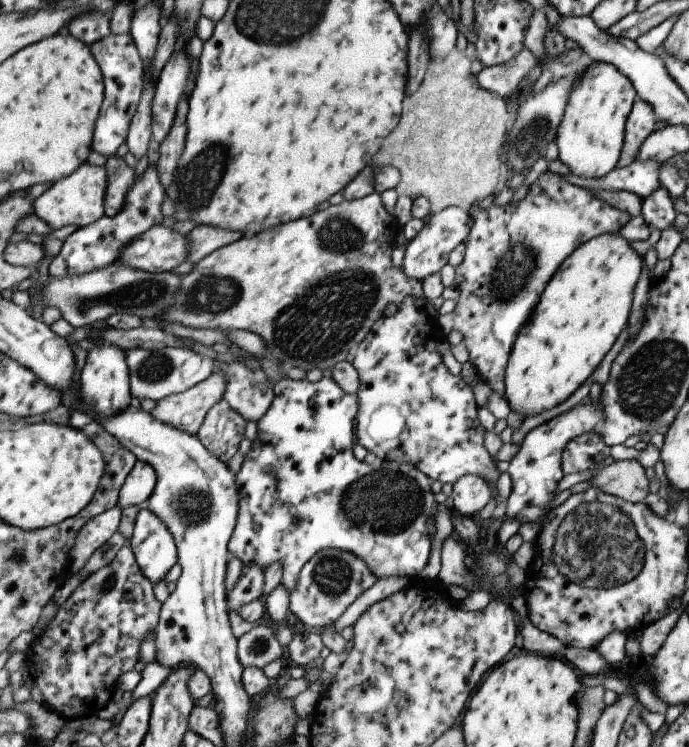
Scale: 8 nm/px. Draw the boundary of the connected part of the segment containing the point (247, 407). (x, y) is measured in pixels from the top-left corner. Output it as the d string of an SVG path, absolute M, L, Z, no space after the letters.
M232 361L221 364L221 370L225 370L227 376L222 397L244 421L257 422L265 414L273 398L270 382L262 369L251 372L243 364Z

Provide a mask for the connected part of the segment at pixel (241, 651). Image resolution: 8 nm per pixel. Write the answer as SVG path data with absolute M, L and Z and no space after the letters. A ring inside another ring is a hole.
M259 625L236 639L236 657L243 669L262 669L268 662L281 658L281 645L273 632L271 627Z

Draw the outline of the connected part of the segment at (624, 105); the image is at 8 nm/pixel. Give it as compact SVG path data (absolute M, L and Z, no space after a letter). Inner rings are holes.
M592 61L572 82L554 142L558 159L580 177L599 178L615 168L624 141L624 124L636 101L633 85L611 63Z

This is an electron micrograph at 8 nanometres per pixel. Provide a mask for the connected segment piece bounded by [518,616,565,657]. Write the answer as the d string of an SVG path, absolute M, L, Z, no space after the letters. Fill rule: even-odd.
M519 620L518 628L521 635L521 642L523 651L525 652L539 652L539 655L543 657L557 656L561 657L562 650L565 644L560 640L557 640L554 636L547 634L546 632L537 630L535 626L530 623L530 620Z

